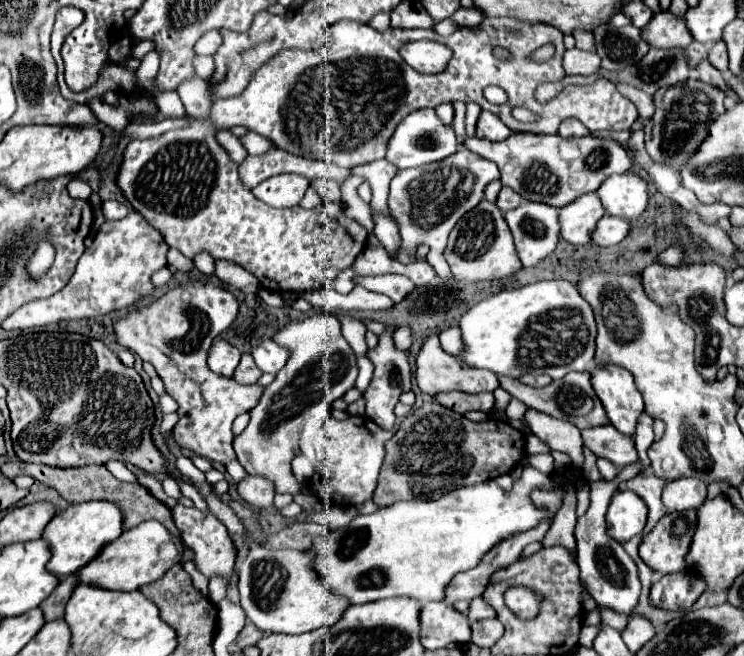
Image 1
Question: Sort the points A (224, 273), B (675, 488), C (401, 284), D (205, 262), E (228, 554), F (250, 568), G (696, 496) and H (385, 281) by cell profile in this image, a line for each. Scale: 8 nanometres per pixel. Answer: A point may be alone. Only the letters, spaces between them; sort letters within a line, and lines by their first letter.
A
B G
C H
D
E
F

